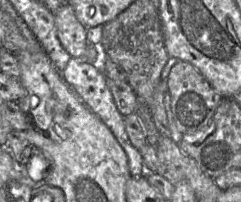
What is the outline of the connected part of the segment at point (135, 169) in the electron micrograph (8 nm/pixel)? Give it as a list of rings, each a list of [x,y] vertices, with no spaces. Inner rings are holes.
[[[70,58],[65,69],[61,72],[65,82],[74,90],[84,104],[96,114],[102,122],[112,131],[120,146],[127,155],[128,166],[132,177],[142,176],[143,158],[138,149],[130,142],[125,130],[124,116],[115,105],[111,91],[107,86],[107,77],[98,65],[93,65],[84,59]]]

